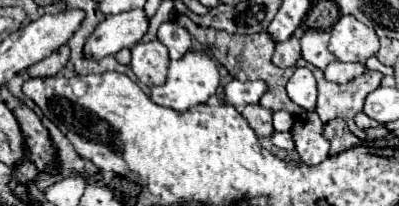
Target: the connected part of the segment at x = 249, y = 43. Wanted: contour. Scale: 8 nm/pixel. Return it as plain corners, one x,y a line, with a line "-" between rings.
176,16
176,24
184,26
204,48
208,48
210,56
220,62
232,78
238,80
264,80
268,90
264,92
264,96
260,98
260,106
278,112
278,110
288,110
290,114
294,114
294,110
298,110
298,106
294,106
294,102
288,100
286,96
286,82
292,76
294,67
287,70
276,68
272,64
272,52
274,52
276,43
272,42
272,38
266,32
258,32
258,34
226,34
220,30
212,30
212,28
200,28
194,22
190,22
188,16

